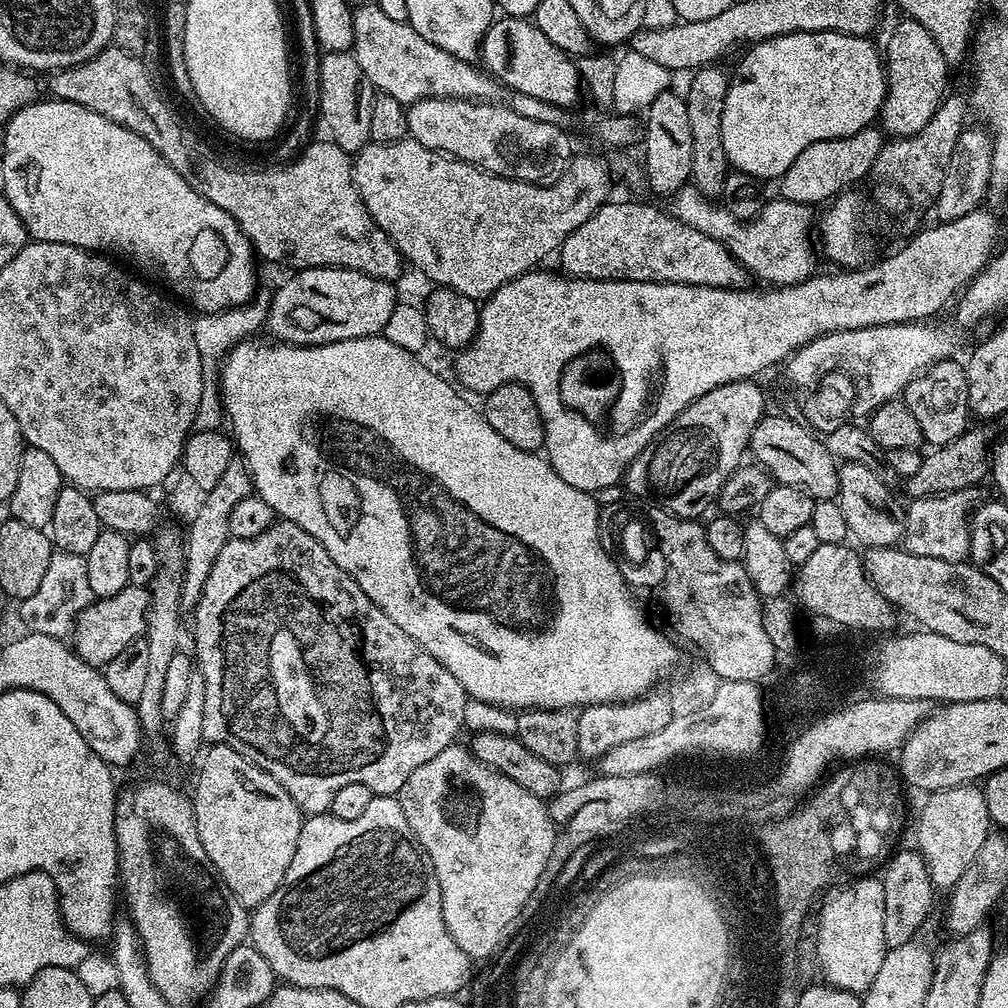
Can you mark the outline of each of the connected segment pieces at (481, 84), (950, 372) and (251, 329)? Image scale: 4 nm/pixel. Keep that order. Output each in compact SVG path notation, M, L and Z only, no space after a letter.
M379 3L357 5L354 18L354 42L352 53L371 82L373 89L385 96L399 100L405 106L428 97L450 97L452 100L475 100L476 103L503 104L515 113L535 121L547 122L552 126L570 132L576 122L569 109L554 103L542 102L521 92L513 92L503 83L476 67L469 61L455 58L446 50L428 42L407 23L395 22L389 18Z
M956 358L940 360L936 364L931 364L919 376L915 376L905 386L902 399L906 406L910 406L910 414L914 414L918 426L922 426L925 445L949 444L963 432L969 431L968 373L965 365L961 361L959 364Z
M257 291L256 295L246 304L237 308L223 308L220 312L201 312L191 317L194 330L194 342L198 345L198 358L202 358L202 402L198 402L198 410L194 418L195 431L219 429L225 423L224 401L220 398L220 369L225 358L244 340L257 335L259 328L268 323L269 293Z

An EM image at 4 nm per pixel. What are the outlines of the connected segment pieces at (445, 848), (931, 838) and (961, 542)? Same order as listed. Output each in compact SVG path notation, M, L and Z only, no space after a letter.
M460 747L442 750L442 754L434 754L430 762L418 766L418 770L406 778L398 799L406 814L406 822L410 822L410 830L414 830L434 866L442 894L442 918L446 922L446 930L450 930L450 938L454 938L454 942L458 942L473 961L484 962L496 955L505 943L508 932L505 924L510 921L510 908L514 906L518 910L525 900L544 860L547 860L549 848L553 848L556 842L558 826L543 799L484 765L467 747Z
M975 783L960 784L956 788L927 793L924 805L916 816L916 844L926 862L933 889L950 890L962 878L962 874L978 858L982 842L993 831L990 810L986 810L983 787Z
M975 491L948 492L944 496L924 496L921 500L912 500L904 519L902 544L907 551L926 558L942 558L943 560L964 560L969 555L971 546L971 530L969 519L977 503Z

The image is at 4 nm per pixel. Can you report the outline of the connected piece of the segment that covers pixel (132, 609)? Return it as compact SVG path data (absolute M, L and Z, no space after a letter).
M123 588L118 594L105 600L96 598L88 608L82 609L75 619L74 651L88 664L109 664L122 650L132 648L135 640L145 635L150 619L150 592L148 588Z

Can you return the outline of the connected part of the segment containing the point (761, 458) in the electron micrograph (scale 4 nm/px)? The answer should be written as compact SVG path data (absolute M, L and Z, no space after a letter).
M768 414L758 422L758 426L754 426L754 434L748 439L748 446L750 456L756 459L753 461L765 469L775 483L801 488L815 501L831 500L837 495L837 461L812 428L794 422L783 414Z

